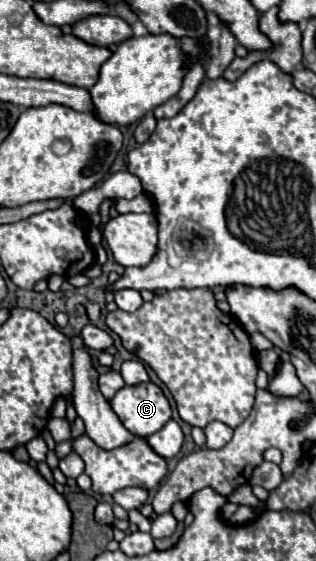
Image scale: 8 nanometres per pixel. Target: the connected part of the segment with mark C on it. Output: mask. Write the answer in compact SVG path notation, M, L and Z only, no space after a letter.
M151 381L133 387L125 385L111 399L111 407L119 415L125 429L137 437L157 433L173 415L161 387Z

